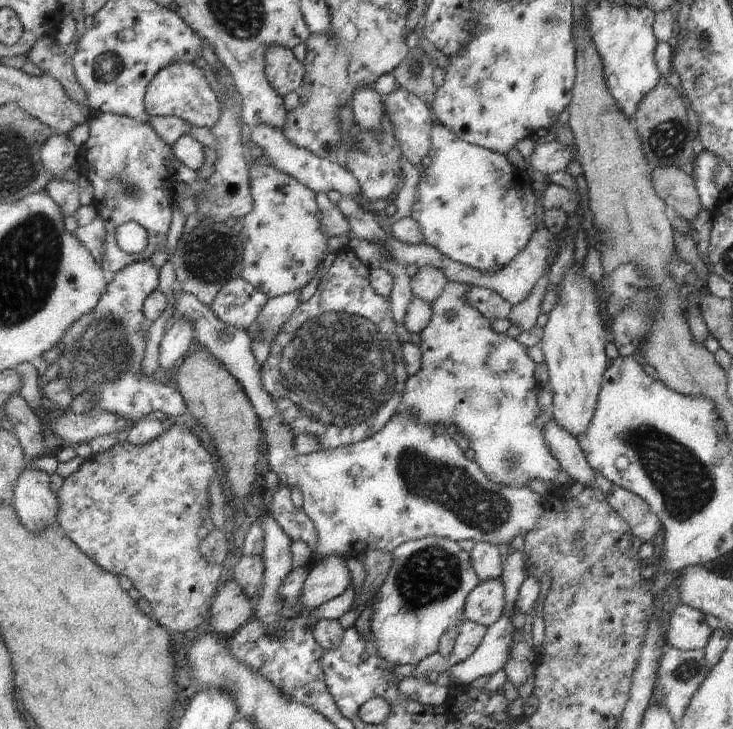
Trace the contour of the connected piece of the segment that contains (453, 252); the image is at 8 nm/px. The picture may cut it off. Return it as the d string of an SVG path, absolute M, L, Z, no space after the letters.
M441 123L434 126L432 130L432 147L429 156L431 158L431 164L429 164L427 168L424 168L425 176L420 178L418 186L419 196L412 206L412 217L421 225L426 236L426 243L435 246L437 250L440 250L454 261L466 264L467 266L483 272L491 271L491 268L493 268L495 264L497 264L497 266L506 267L522 250L525 250L525 247L529 244L537 228L537 214L535 214L535 212L537 212L539 200L537 199L535 190L533 190L531 174L513 166L513 164L509 162L509 158L503 153L498 153L479 145L472 145L463 139L460 140L456 133Z

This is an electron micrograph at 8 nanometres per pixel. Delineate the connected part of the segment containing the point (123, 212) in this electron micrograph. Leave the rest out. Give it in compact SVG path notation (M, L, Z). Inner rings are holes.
M101 113L92 118L89 124L90 138L85 142L85 160L81 169L94 186L95 207L106 220L108 232L105 243L104 259L101 262L103 270L112 277L134 262L149 260L159 248L165 248L169 240L171 228L171 204L173 203L174 174L170 171L170 160L174 159L174 148L168 145L153 128L149 121L138 121L131 117L115 113ZM138 222L148 232L148 245L142 253L128 253L118 245L117 229L125 223Z

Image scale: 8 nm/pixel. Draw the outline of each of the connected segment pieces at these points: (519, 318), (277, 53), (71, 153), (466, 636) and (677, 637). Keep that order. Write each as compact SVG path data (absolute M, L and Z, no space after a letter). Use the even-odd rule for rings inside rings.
M547 275L541 277L535 285L533 292L521 303L513 307L509 320L518 324L522 330L533 331L537 318L542 313L542 304L549 289Z
M271 45L266 52L266 75L271 86L287 96L289 92L299 94L305 82L306 69L293 54L293 50L280 45Z
M53 134L42 146L41 154L50 176L59 179L79 162L81 148L67 135Z
M465 619L461 624L460 635L457 637L453 652L447 660L451 666L467 660L481 646L487 636L485 625Z
M677 604L670 612L664 638L669 646L690 651L703 649L711 631L697 609Z

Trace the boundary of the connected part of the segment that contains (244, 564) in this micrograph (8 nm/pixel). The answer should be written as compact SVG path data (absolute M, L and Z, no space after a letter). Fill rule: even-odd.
M243 554L234 565L233 571L236 581L241 585L245 594L256 601L265 586L264 558L259 555L247 556Z

